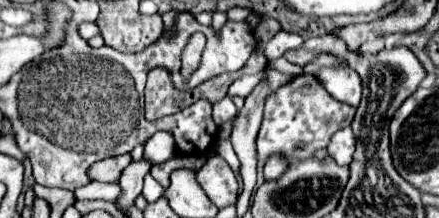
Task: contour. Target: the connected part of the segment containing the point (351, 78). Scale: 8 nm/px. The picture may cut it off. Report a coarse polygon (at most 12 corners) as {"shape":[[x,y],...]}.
{"shape":[[323,69],[319,81],[331,97],[359,105],[361,79],[345,69]]}

